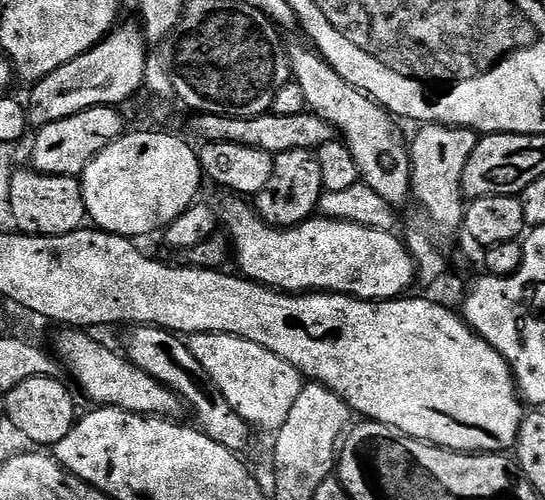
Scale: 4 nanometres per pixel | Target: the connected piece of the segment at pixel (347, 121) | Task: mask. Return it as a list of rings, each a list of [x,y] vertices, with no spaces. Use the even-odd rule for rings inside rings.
[[[290,46],[288,53],[289,70],[299,89],[303,89],[308,110],[333,126],[351,157],[355,157],[355,165],[361,174],[360,182],[375,189],[383,201],[394,205],[408,204],[411,199],[409,148],[407,139],[401,136],[397,128],[398,120],[374,99],[355,89],[355,85],[343,81],[343,77],[339,77],[339,73],[335,73],[335,69],[331,69],[331,65],[316,50],[305,47]]]

